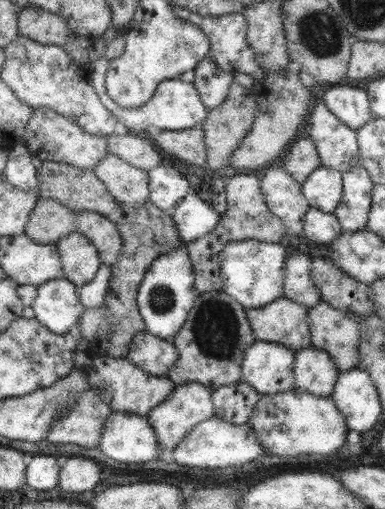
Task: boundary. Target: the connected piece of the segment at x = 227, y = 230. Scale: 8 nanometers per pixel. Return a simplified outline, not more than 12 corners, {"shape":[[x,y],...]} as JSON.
{"shape":[[251,173],[225,185],[227,213],[186,243],[197,291],[221,291],[221,250],[237,240],[280,243]]}

